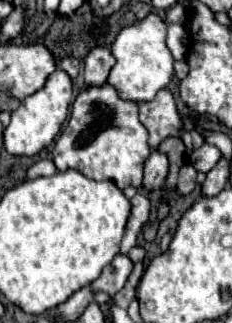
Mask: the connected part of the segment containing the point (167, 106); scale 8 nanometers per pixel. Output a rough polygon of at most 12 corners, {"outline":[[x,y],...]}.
{"outline":[[171,91],[139,105],[139,119],[149,131],[149,147],[169,135],[203,145],[197,131],[185,131]]}

